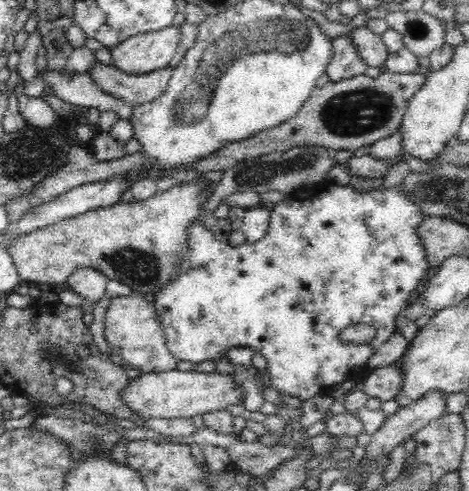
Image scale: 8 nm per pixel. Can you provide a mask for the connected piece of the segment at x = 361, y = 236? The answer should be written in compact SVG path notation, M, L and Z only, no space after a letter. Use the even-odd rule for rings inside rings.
M320 181L309 189L301 189L285 194L285 199L273 207L270 214L270 225L267 234L257 242L244 243L241 246L230 246L228 241L218 241L213 233L207 230L197 217L188 228L186 244L188 251L184 261L180 264L178 275L171 279L161 290L154 294L154 309L161 327L165 332L167 347L177 358L177 361L202 364L206 361L219 363L223 354L235 347L249 347L255 353L259 352L265 359L271 387L281 395L297 397L301 401L308 401L315 396L323 396L329 392L337 392L347 386L352 380L359 378L359 368L366 366L369 358L375 354L377 348L381 348L389 338L397 331L395 324L396 317L410 305L418 295L418 291L425 283L427 270L429 268L426 259L425 249L421 244L417 227L427 217L416 204L400 191L400 185L390 189L373 189L371 191L357 191L351 185L338 185L333 181ZM361 323L371 326L376 330L376 336L370 344L349 344L341 341L341 330L349 326L360 325Z

